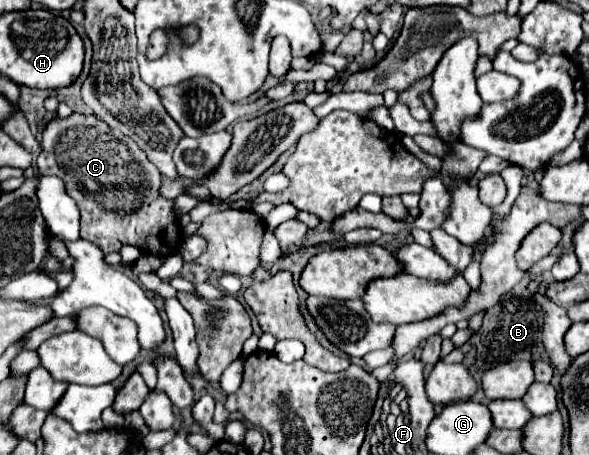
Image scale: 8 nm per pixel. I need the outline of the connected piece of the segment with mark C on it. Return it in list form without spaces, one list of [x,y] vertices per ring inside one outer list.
[[[73,113],[67,119],[53,119],[43,131],[43,151],[37,159],[41,175],[57,175],[63,179],[67,193],[75,199],[81,211],[81,237],[97,243],[105,253],[119,251],[123,245],[133,245],[147,255],[167,257],[179,251],[183,243],[181,223],[175,215],[175,201],[161,199],[161,173],[139,149],[139,145],[117,129],[111,129],[95,115]]]

